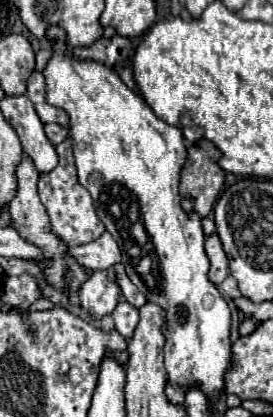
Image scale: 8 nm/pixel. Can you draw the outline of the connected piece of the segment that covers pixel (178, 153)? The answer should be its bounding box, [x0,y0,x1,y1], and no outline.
[43,24,231,396]

